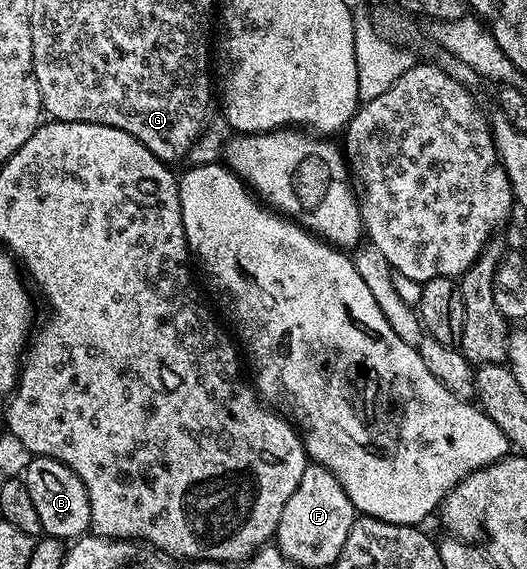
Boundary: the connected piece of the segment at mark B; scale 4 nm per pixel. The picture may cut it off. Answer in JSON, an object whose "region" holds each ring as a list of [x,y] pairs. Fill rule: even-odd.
{"region":[[[33,457],[22,475],[30,496],[34,499],[34,508],[38,508],[40,529],[47,537],[61,540],[75,540],[89,533],[90,500],[82,480],[66,464],[53,458]]]}

